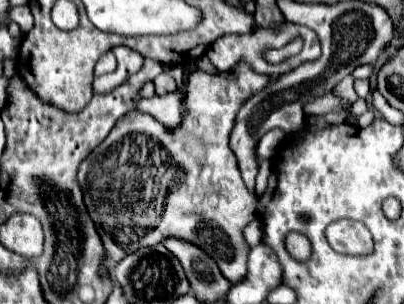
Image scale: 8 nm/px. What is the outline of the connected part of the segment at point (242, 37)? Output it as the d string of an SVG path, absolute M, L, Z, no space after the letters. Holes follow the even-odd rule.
M285 24L283 28L279 28L279 32L269 32L269 30L261 30L261 28L255 28L251 34L225 34L225 36L219 36L207 50L207 58L211 60L211 64L221 70L221 72L229 72L233 70L241 60L245 60L255 72L259 74L265 74L269 78L277 78L297 66L301 66L303 62L311 62L311 60L317 60L321 56L321 46L319 46L319 40L317 40L317 34L305 26L297 26L297 24ZM293 38L301 38L303 40L303 50L301 54L281 62L281 66L275 66L275 64L269 64L261 52L265 52L267 48L275 48L275 46L285 46L289 40Z

